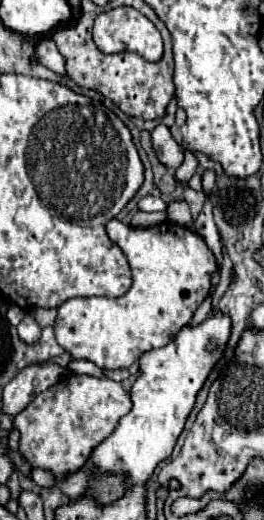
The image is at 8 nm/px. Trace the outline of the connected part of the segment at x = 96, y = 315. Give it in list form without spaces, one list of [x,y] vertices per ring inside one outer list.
[[[119,220],[107,224],[109,238],[123,250],[131,264],[133,286],[119,298],[69,298],[57,308],[57,342],[71,358],[85,358],[105,370],[129,368],[141,354],[165,346],[189,324],[199,304],[207,298],[215,258],[203,238],[193,230],[163,222],[151,228],[127,226]]]

